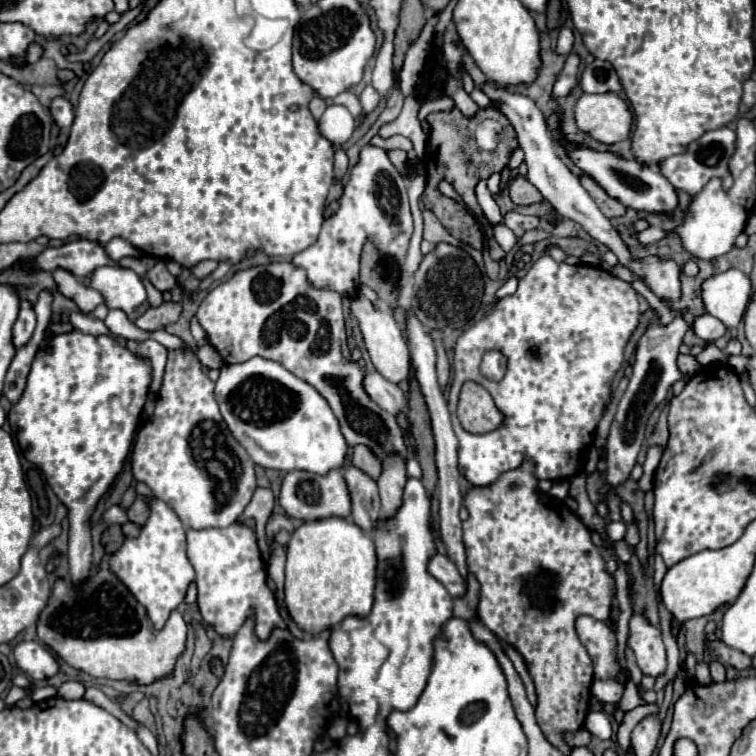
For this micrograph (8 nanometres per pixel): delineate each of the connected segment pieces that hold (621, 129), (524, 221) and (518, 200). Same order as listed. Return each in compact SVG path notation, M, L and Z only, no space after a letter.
M583 93L575 105L575 119L583 133L607 145L627 139L633 125L633 113L617 93Z
M515 211L505 215L505 225L517 233L517 237L521 239L521 235L529 229L535 229L535 217L527 217L527 215L519 215Z
M525 177L509 179L507 189L509 189L509 197L515 205L531 205L531 203L541 203L543 201L537 187L531 185Z

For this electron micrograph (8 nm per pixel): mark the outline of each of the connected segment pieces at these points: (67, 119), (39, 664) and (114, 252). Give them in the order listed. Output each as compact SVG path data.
M55 97L55 99L51 101L49 111L51 111L51 117L53 117L53 121L57 123L57 127L61 127L61 129L71 127L71 123L73 123L73 119L75 119L75 113L73 113L71 103L69 103L65 97Z
M37 641L17 643L13 649L13 657L15 657L19 669L23 669L23 673L31 681L43 681L43 679L59 673L59 665L53 659L53 655Z
M115 237L107 243L105 251L110 258L116 261L127 256L138 257L141 255L141 252L138 249L135 249L128 241L125 241L120 237Z

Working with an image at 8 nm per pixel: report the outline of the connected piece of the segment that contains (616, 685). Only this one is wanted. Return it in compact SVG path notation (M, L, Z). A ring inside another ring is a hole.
M595 679L593 685L591 685L591 693L601 701L601 703L613 703L617 705L621 695L623 695L623 685L615 679L609 679L609 681L599 681Z

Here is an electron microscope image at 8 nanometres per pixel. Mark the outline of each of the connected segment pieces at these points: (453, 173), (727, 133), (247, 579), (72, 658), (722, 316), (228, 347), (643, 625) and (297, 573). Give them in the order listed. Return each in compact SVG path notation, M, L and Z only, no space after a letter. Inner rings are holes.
M453 107L449 113L447 113L447 111L429 113L429 115L427 115L427 121L429 121L429 125L431 125L431 133L429 133L429 145L427 145L427 155L425 155L425 161L423 161L423 163L425 163L425 169L429 171L429 173L427 173L429 193L431 193L431 191L437 191L437 185L439 185L441 179L449 181L449 183L455 187L455 191L463 197L463 201L465 201L465 205L471 209L471 213L481 221L481 227L483 227L485 235L487 235L487 243L489 243L491 257L493 257L495 261L501 261L501 259L505 257L505 253L503 253L503 249L497 245L497 241L493 239L491 223L487 223L483 211L481 211L481 207L479 207L479 203L477 203L475 185L477 185L481 179L491 177L493 173L501 171L501 169L507 165L511 153L517 149L515 129L509 125L509 121L505 121L505 117L501 115L501 111L495 109L495 107L481 109L473 119L461 117L461 111ZM489 117L497 119L497 121L503 125L503 139L501 139L501 143L499 143L497 149L493 149L493 151L483 151L483 149L477 147L477 143L475 143L475 139L473 139L473 129L475 129L475 125L477 125L479 121L489 119ZM437 171L441 171L441 173L437 173Z
M721 127L721 129L715 129L715 131L707 131L707 133L703 133L697 141L691 141L691 143L685 147L683 153L677 153L677 155L673 155L673 157L661 159L661 161L659 161L659 171L661 171L661 175L663 175L673 187L683 189L683 191L687 191L689 195L699 193L711 177L723 179L723 187L729 189L729 185L733 185L733 179L729 177L727 163L729 163L729 157L733 155L733 149L735 149L735 131L733 131L733 129Z
M233 523L225 529L187 529L185 537L187 559L197 573L197 603L205 623L213 625L221 637L229 637L239 631L247 617L253 617L257 621L257 635L263 641L275 627L287 627L279 617L275 597L267 587L267 571L259 555L253 529Z
M103 557L99 567L91 567L91 575L79 585L73 585L69 579L55 581L49 601L39 613L37 635L65 663L87 675L131 679L147 685L173 671L175 659L185 651L187 623L173 609L165 627L155 629L145 607L121 583Z
M739 269L717 273L701 285L701 299L705 303L705 311L717 317L727 329L733 329L741 323L749 297L749 277Z
M291 261L241 269L229 281L217 285L207 293L207 297L197 309L197 319L207 331L209 343L219 351L225 363L241 363L259 355L263 359L281 363L287 371L313 385L327 399L341 425L341 433L351 447L359 443L369 445L379 459L391 451L399 453L401 457L407 457L403 431L395 415L375 405L371 397L363 391L363 371L355 361L351 361L351 353L347 349L341 295L331 289L313 287L305 275L305 269L293 265Z
M635 613L629 621L629 647L635 651L637 665L643 675L659 677L665 671L665 647L661 631L647 623L647 619Z
M329 517L307 521L295 529L287 543L285 605L291 619L307 635L333 629L345 617L367 617L375 589L375 545L349 519Z

